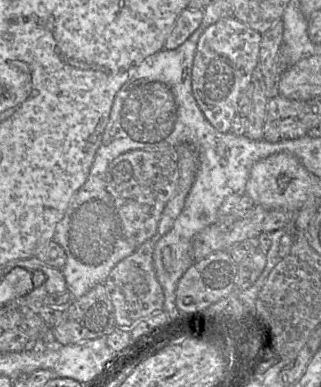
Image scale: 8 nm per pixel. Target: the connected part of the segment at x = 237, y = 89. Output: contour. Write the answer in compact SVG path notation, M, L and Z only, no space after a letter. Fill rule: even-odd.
M223 16L201 34L192 65L192 91L209 123L219 132L231 132L240 94L249 88L259 62L262 34L232 16Z

